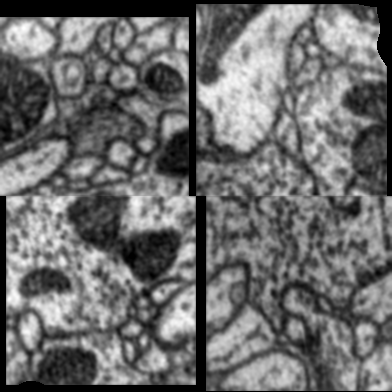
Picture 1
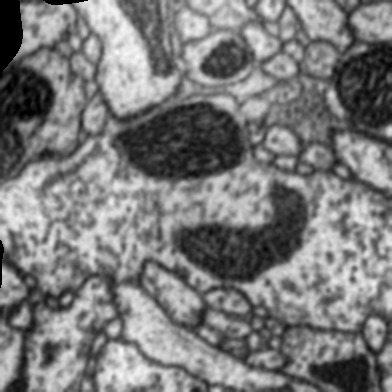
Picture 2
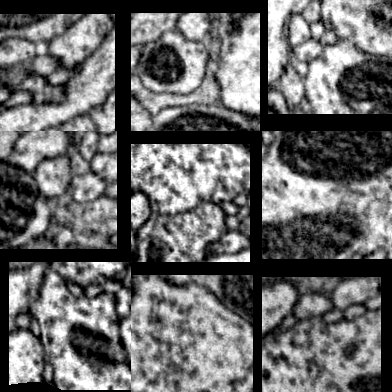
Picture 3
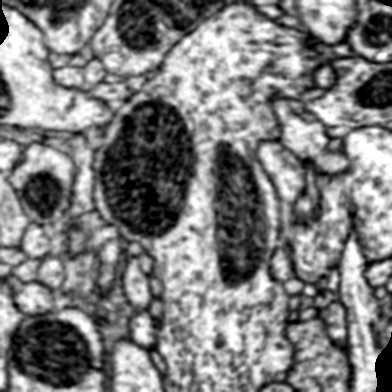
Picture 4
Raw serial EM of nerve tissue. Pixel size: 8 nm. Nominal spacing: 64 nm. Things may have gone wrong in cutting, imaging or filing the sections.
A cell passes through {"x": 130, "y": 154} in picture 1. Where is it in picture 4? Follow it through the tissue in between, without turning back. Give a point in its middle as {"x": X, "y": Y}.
{"x": 134, "y": 280}

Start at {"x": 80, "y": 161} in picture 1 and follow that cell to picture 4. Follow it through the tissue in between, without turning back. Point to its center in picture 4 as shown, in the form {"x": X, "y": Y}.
{"x": 143, "y": 327}

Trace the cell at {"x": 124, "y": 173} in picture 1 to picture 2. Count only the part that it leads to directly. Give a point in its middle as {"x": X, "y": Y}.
{"x": 288, "y": 163}

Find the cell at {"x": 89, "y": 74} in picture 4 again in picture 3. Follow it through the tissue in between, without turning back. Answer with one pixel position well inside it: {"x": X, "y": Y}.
{"x": 309, "y": 51}

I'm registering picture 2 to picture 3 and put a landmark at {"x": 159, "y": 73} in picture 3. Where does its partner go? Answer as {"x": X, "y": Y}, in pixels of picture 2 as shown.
{"x": 233, "y": 63}

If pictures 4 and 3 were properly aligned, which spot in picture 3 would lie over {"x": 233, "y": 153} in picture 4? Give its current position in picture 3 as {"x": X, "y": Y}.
{"x": 376, "y": 221}

